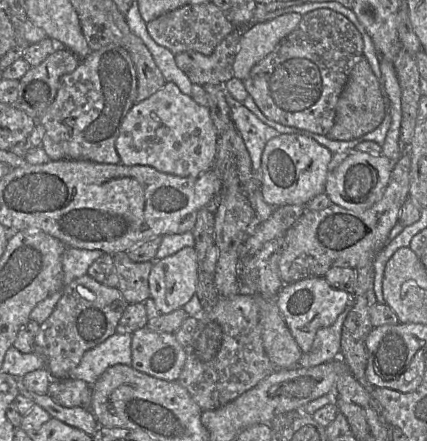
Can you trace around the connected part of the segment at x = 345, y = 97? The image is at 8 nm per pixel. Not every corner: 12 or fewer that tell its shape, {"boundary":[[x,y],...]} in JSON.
{"boundary":[[365,57],[352,69],[327,135],[350,141],[374,131],[386,106]]}

